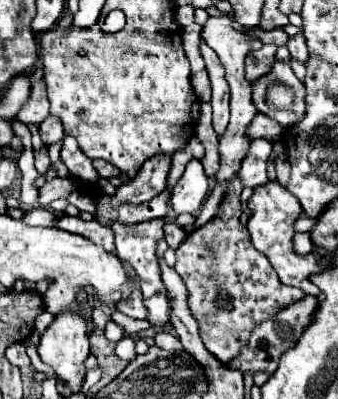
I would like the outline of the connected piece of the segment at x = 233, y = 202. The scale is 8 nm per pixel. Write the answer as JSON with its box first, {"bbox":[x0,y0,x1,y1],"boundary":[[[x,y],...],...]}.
{"bbox":[174,175,306,363],"boundary":[[[234,175],[216,217],[184,239],[176,249],[178,261],[174,265],[188,287],[190,311],[200,323],[200,337],[206,349],[224,363],[240,355],[254,327],[306,297],[304,291],[282,285],[268,257],[252,245],[247,227],[240,223],[240,193],[242,183]]]}

